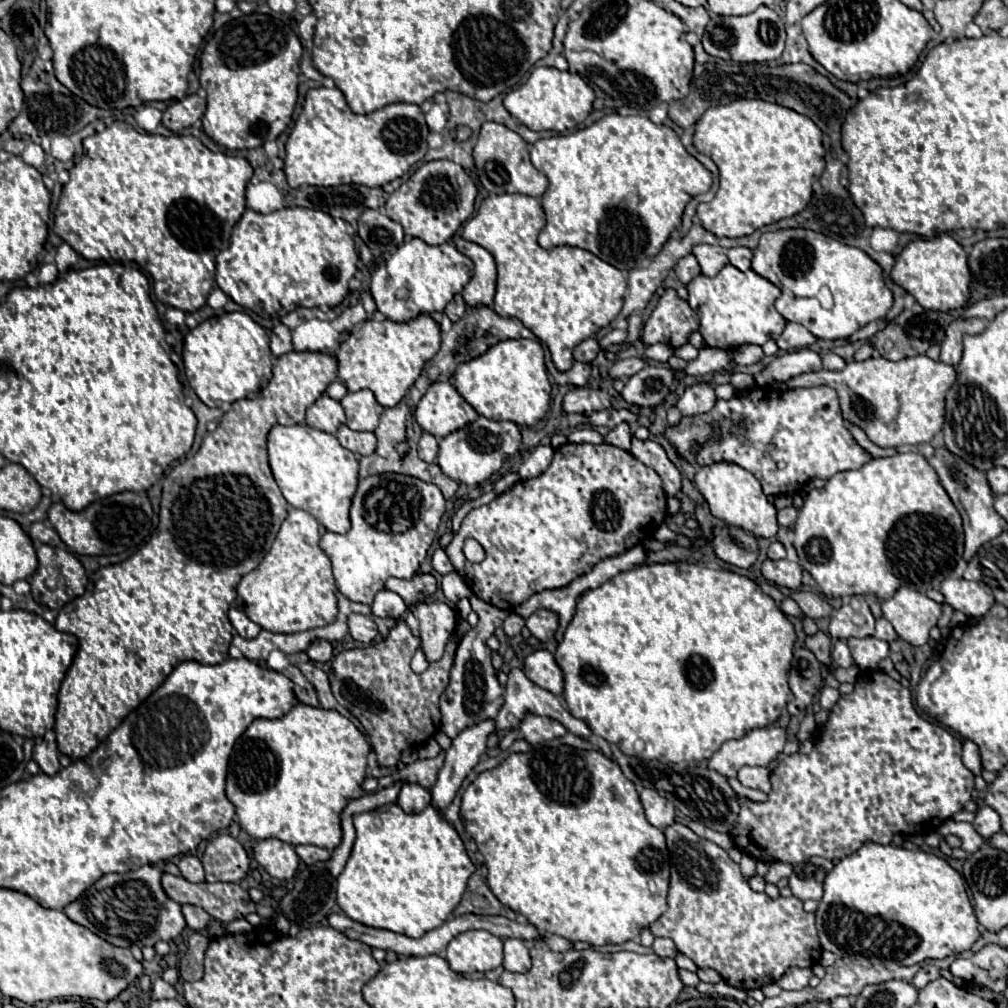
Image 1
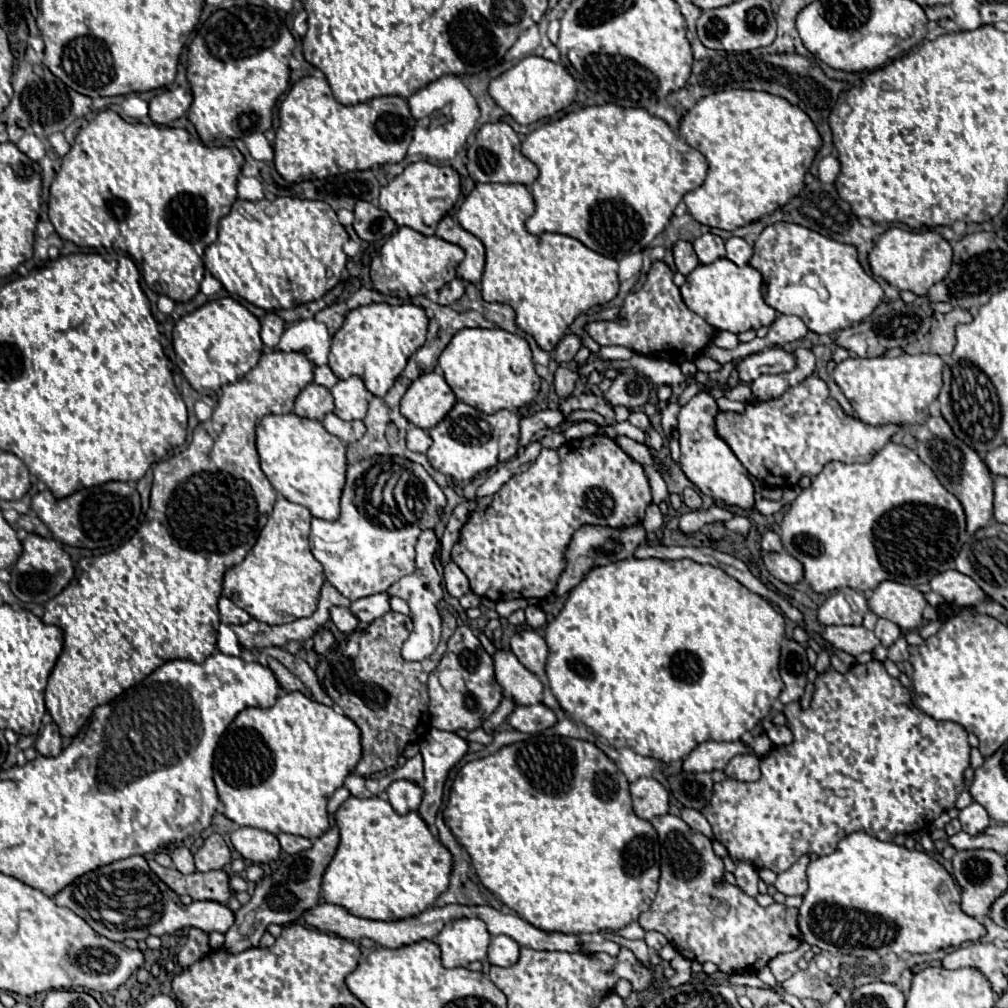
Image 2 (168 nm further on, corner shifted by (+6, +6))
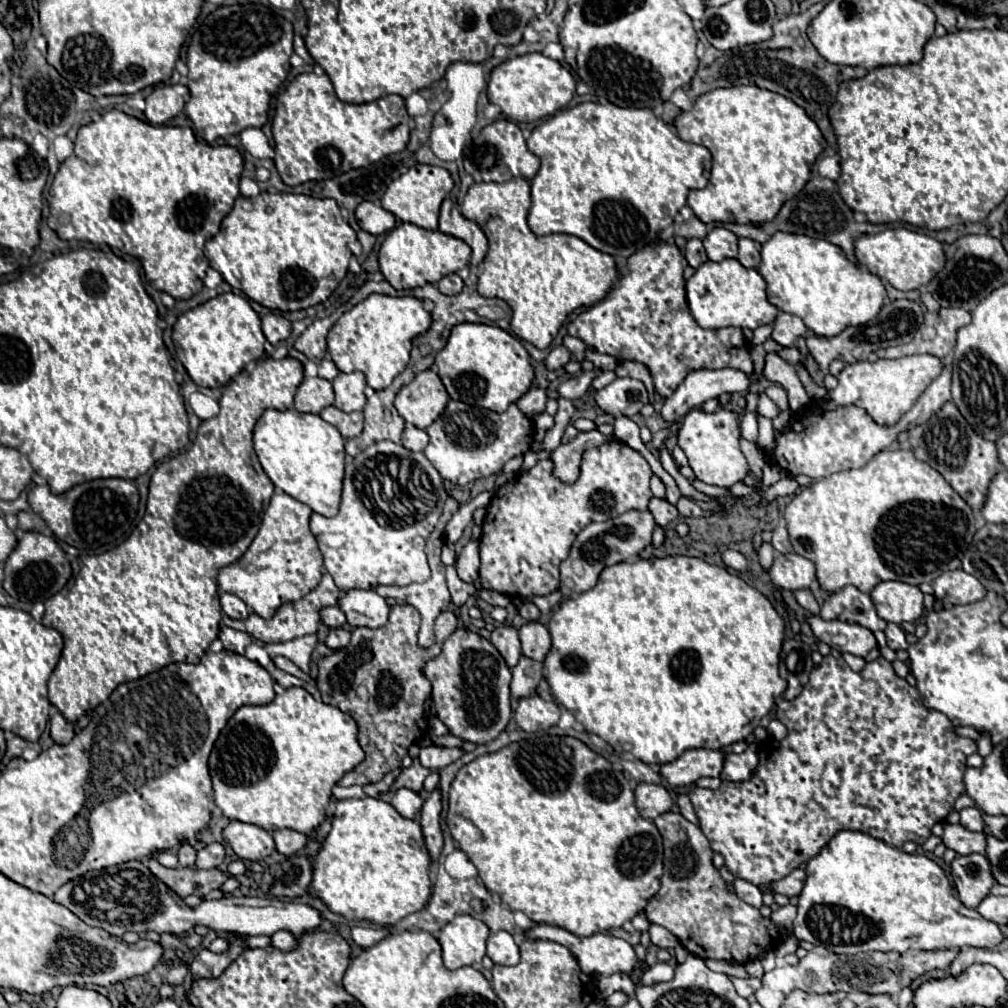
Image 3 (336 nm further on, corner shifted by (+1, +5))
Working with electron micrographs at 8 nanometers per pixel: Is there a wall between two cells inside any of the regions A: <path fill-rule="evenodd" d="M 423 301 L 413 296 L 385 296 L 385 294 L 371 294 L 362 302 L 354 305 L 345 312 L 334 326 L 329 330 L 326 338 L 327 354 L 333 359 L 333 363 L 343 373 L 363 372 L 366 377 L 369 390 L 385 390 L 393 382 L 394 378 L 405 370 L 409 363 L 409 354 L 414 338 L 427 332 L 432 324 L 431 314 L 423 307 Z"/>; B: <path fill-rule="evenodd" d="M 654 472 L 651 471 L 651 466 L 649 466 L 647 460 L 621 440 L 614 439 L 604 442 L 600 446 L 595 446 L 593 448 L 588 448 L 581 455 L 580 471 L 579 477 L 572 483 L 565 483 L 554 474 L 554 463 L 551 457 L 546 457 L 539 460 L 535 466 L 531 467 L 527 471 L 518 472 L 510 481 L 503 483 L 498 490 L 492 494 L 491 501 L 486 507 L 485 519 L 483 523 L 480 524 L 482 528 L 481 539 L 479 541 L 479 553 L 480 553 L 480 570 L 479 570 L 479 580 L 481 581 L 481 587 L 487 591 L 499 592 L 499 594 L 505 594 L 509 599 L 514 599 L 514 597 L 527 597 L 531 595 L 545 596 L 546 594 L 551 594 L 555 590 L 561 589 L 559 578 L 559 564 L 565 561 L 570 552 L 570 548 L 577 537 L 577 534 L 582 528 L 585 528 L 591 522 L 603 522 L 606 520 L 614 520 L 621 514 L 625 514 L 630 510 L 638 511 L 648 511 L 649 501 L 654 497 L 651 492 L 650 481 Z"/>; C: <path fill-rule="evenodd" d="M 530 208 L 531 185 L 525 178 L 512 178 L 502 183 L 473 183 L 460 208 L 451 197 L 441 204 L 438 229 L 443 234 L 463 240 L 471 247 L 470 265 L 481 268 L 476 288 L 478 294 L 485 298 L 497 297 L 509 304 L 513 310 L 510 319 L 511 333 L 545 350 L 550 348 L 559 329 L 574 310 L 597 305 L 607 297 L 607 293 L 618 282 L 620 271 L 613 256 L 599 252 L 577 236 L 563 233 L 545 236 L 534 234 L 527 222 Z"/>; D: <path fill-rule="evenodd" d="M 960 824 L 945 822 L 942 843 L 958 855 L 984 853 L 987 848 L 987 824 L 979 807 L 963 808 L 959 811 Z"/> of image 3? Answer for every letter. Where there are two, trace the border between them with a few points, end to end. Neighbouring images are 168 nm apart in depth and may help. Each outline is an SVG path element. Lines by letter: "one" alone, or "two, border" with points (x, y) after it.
A: one
B: one
C: two, border (460, 208), (459, 211), (474, 221), (487, 239), (487, 250), (480, 266)
D: two, border (959, 825), (973, 831), (984, 831)

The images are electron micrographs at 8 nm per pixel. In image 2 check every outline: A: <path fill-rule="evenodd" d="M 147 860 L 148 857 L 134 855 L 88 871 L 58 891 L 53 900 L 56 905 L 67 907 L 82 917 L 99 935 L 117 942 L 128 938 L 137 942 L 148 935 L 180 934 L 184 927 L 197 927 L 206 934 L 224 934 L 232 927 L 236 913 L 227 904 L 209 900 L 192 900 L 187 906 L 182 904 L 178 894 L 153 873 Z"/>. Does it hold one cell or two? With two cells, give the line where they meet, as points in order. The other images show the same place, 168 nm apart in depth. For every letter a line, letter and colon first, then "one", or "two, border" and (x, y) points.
A: one

